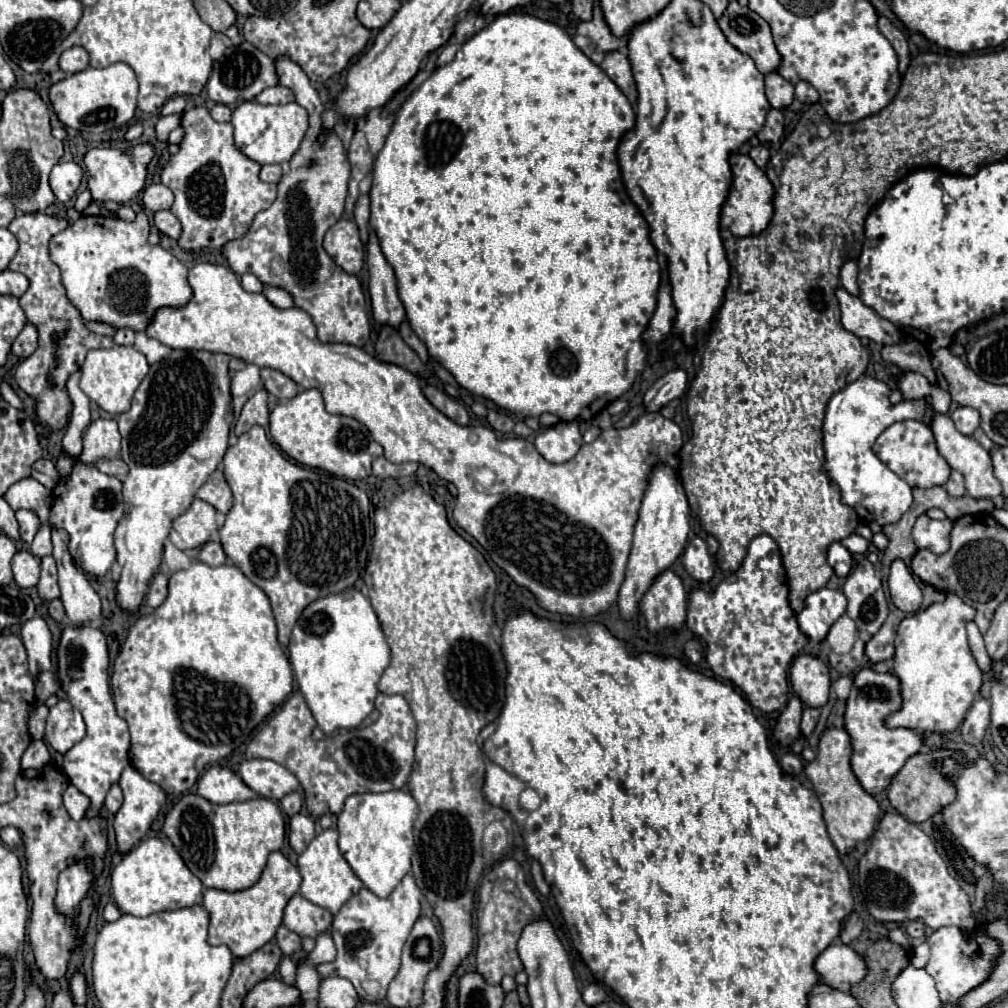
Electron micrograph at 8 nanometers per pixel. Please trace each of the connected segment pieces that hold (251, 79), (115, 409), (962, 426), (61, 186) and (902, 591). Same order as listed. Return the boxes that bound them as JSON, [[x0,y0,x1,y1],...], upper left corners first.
[[206,41,278,105],[80,345,148,415],[950,407,980,435],[50,161,82,203],[888,561,922,611]]

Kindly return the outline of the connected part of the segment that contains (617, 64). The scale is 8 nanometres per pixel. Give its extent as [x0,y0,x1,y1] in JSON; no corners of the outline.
[600,51,638,105]

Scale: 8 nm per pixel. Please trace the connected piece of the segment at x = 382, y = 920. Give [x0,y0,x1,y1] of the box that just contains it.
[318,875,420,1001]

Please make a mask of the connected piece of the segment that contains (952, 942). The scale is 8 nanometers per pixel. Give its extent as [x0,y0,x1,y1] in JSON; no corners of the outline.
[926,927,1002,1005]

